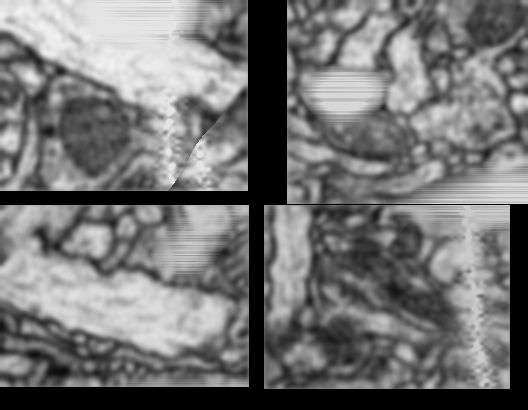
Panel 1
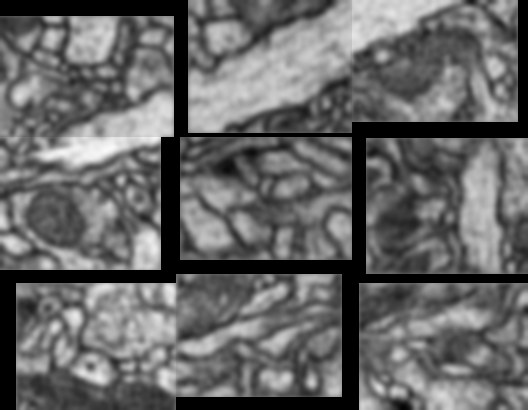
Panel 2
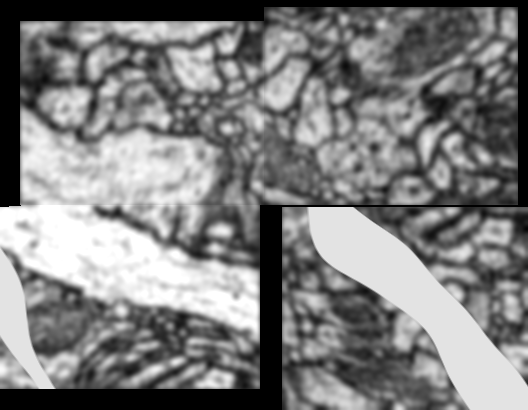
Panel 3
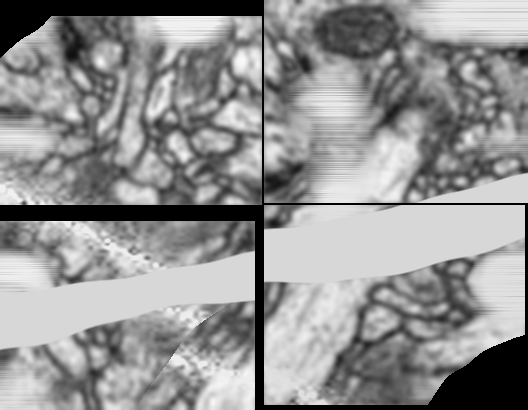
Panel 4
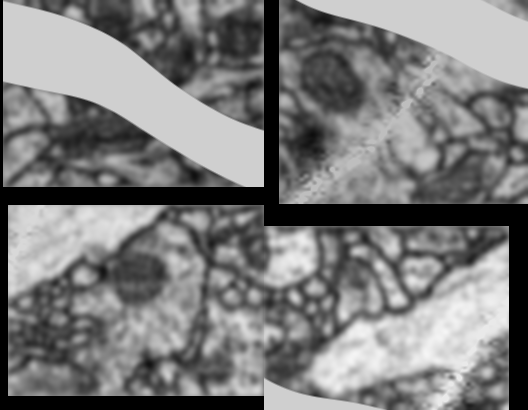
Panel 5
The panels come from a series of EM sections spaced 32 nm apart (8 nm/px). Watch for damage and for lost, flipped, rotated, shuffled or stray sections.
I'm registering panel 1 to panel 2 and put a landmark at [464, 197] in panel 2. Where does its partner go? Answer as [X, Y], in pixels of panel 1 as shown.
[306, 234]

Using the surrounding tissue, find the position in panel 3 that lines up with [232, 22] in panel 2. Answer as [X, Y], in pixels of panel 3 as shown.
[61, 89]

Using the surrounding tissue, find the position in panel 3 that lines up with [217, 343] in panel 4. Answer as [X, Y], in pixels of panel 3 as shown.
[191, 338]

